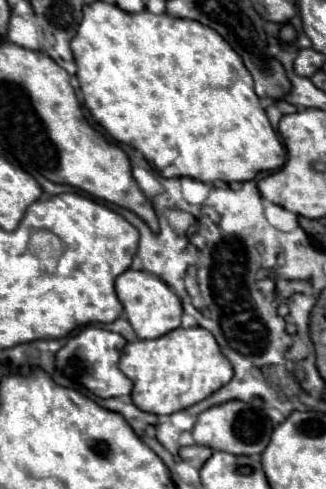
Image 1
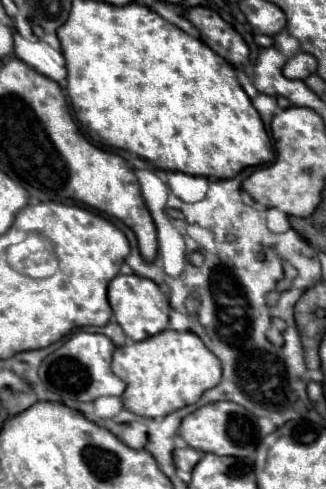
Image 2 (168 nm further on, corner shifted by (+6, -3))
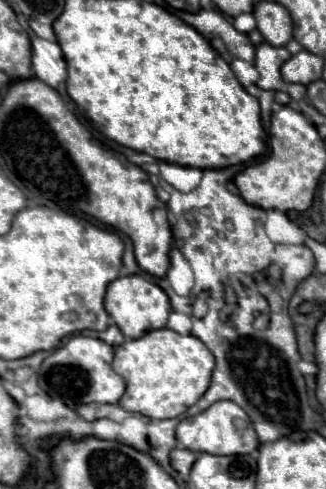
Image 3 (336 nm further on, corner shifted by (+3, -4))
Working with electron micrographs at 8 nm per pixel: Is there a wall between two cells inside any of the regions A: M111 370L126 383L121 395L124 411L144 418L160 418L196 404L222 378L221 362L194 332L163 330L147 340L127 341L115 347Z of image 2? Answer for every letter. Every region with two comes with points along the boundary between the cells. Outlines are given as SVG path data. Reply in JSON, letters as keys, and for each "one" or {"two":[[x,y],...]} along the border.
{"A":"one"}

